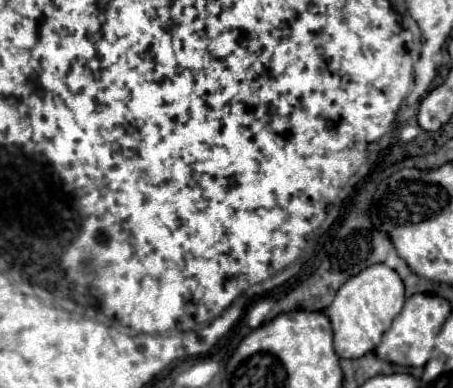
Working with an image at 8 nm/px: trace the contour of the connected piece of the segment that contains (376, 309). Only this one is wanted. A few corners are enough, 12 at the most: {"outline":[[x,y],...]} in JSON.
{"outline":[[385,264],[347,280],[325,310],[339,358],[379,346],[401,312]]}

